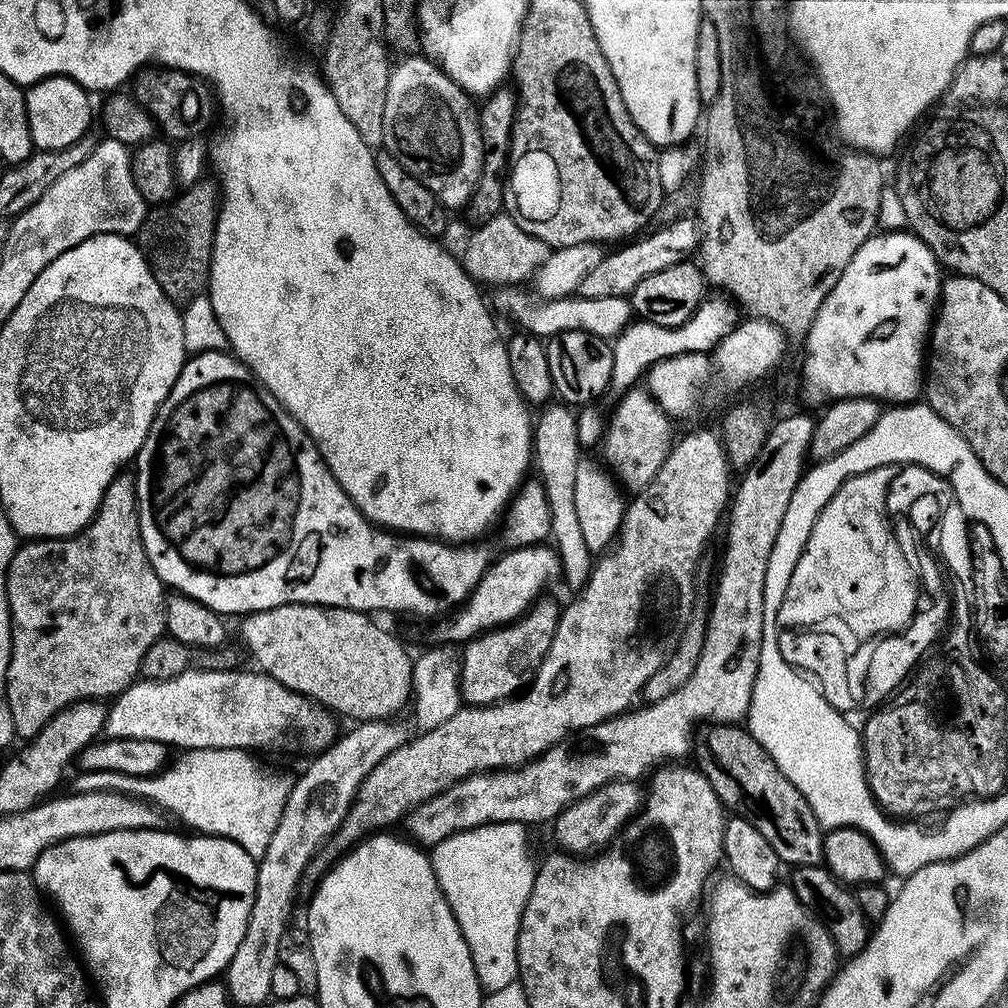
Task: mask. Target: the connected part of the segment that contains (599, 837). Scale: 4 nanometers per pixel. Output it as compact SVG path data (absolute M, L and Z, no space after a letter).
M613 780L610 784L603 784L589 796L574 801L569 808L563 808L557 814L554 821L556 840L560 843L557 845L569 854L595 853L613 843L620 829L640 811L641 807L642 788L639 783L631 780Z

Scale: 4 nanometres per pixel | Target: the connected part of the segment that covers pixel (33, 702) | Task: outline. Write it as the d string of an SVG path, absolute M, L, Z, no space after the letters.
M122 470L112 479L110 486L106 486L106 494L102 498L96 517L80 532L75 532L73 536L64 536L60 540L28 540L21 543L8 563L6 594L8 616L12 619L12 653L6 670L6 682L2 686L4 692L2 700L10 706L14 717L14 730L21 741L33 740L42 730L42 726L46 726L46 722L50 722L50 718L54 718L54 714L58 714L66 706L76 704L79 700L108 702L121 692L125 692L131 684L135 684L140 676L142 658L146 658L146 650L150 650L150 646L154 646L154 642L166 632L164 623L166 589L158 574L154 574L152 564L148 561L148 555L142 546L135 475L131 471Z

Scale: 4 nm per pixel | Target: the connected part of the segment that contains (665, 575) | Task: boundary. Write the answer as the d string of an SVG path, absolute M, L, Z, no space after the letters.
M700 428L697 432L686 433L681 440L679 437L673 443L666 462L662 462L662 470L658 470L658 474L654 474L654 482L650 482L650 486L646 486L641 492L635 493L631 497L632 501L631 499L627 501L619 535L611 547L593 563L590 578L583 581L581 588L584 589L577 594L576 600L570 601L568 605L566 603L563 605L560 613L560 621L554 630L554 638L552 639L550 650L546 654L544 661L541 662L540 669L537 670L535 678L528 685L526 691L523 694L517 694L509 699L502 700L499 704L462 706L453 716L446 718L446 722L442 722L442 726L438 726L429 732L421 732L413 735L402 746L398 746L398 750L394 750L394 754L386 754L386 758L382 758L382 762L378 762L378 766L374 766L374 770L370 770L370 774L366 774L362 786L358 786L356 796L352 799L351 806L348 807L348 813L344 821L340 823L336 832L329 837L328 843L314 854L310 865L310 876L313 876L313 881L318 882L322 879L333 861L341 854L347 852L349 848L359 844L365 836L371 836L381 830L391 829L393 827L391 824L395 820L403 821L408 813L412 812L422 802L426 802L438 794L442 794L442 790L454 786L462 778L475 776L477 772L494 772L506 768L519 768L521 764L527 764L529 760L536 759L546 749L553 748L555 744L569 739L573 734L579 734L585 728L593 728L595 724L600 724L603 720L608 720L612 716L619 716L621 712L625 711L633 703L631 700L635 696L639 697L641 695L643 686L650 678L650 674L654 674L654 670L658 670L667 662L668 655L676 649L676 643L680 640L680 636L684 633L684 627L688 625L688 620L692 617L692 609L697 603L696 567L700 564L700 555L704 552L704 543L711 538L712 531L716 528L716 523L719 520L721 523L722 517L725 515L726 509L730 504L728 472L730 473L730 465L727 454L724 452L724 442L717 433L715 436L714 433Z

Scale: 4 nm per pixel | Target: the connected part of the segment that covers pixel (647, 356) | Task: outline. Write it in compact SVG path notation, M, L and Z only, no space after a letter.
M715 295L705 298L700 303L700 308L694 310L691 318L682 322L682 326L667 328L639 318L633 319L625 325L624 329L611 341L612 369L608 383L611 395L614 394L613 397L619 398L629 388L637 387L645 379L649 369L666 358L695 352L711 353L716 345L720 344L736 328L738 323L737 305L723 295Z

